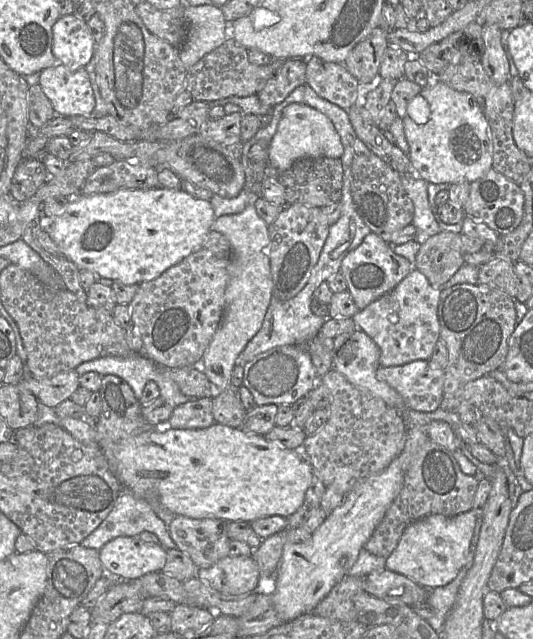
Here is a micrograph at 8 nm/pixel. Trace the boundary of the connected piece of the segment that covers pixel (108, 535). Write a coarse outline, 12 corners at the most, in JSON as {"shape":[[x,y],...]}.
{"shape":[[122,488],[101,524],[80,544],[100,550],[117,537],[152,532],[176,549],[149,503]]}

